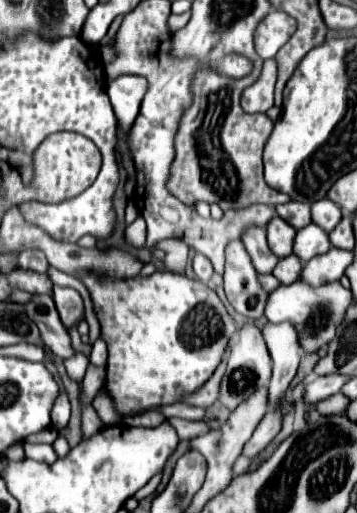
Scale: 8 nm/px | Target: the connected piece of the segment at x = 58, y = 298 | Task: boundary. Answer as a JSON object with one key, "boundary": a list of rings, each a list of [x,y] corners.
{"boundary":[[[53,286],[53,300],[57,306],[57,312],[67,328],[79,322],[83,316],[83,300],[75,288],[69,286]]]}

